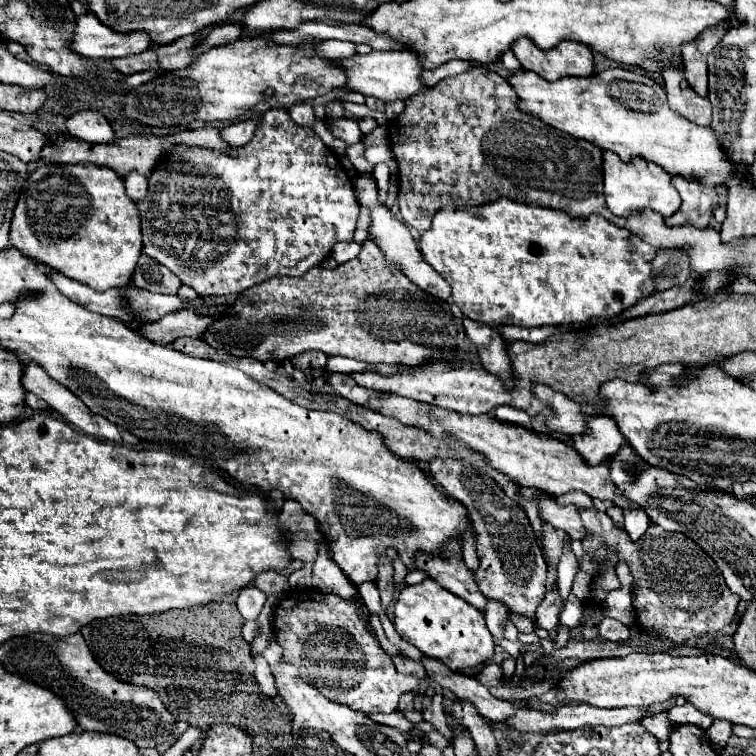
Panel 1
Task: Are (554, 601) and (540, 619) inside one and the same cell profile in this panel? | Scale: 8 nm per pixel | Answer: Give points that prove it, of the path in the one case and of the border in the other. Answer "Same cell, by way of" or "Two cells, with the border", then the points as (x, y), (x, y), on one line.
Same cell, by way of (548, 601)

